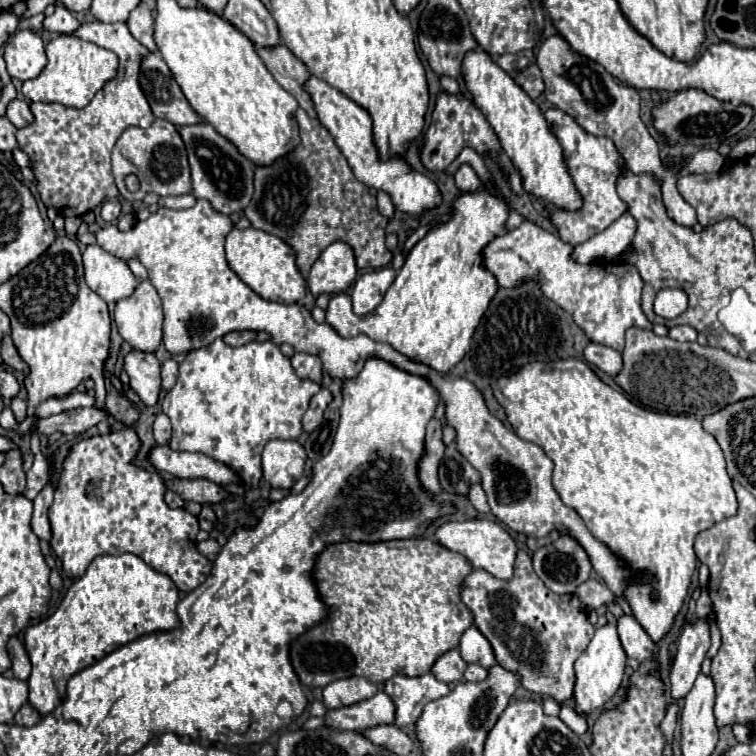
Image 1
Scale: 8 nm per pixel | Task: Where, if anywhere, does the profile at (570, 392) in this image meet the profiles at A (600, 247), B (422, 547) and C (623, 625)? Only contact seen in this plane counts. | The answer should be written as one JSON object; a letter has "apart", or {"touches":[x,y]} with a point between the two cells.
{"A":"apart","B":"apart","C":{"touches":[642,627]}}

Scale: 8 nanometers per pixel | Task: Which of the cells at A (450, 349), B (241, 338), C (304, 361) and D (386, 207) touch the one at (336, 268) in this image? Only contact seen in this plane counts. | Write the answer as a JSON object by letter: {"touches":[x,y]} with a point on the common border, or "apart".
{"A":{"touches":[339,292]},"B":"apart","C":"apart","D":"apart"}

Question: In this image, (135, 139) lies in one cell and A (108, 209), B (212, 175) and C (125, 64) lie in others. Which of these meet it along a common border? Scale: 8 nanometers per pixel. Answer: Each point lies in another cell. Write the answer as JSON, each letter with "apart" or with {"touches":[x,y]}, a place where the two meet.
{"A":"apart","B":{"touches":[187,159]},"C":{"touches":[134,125]}}

